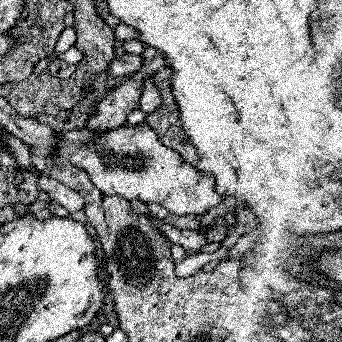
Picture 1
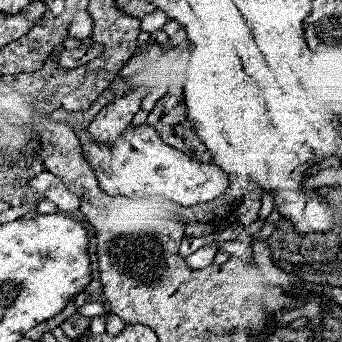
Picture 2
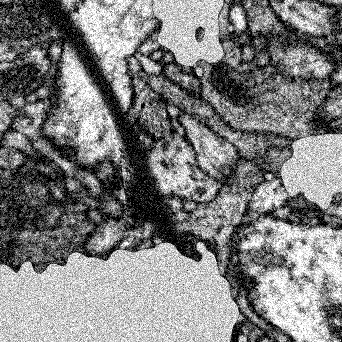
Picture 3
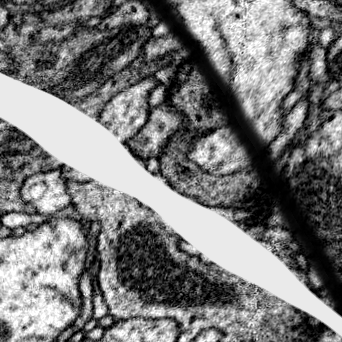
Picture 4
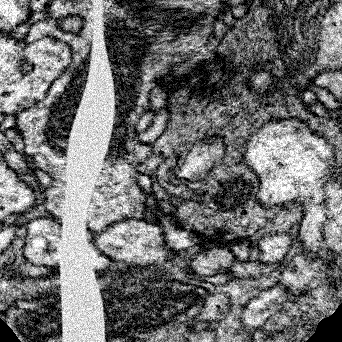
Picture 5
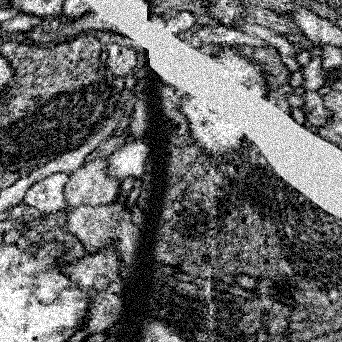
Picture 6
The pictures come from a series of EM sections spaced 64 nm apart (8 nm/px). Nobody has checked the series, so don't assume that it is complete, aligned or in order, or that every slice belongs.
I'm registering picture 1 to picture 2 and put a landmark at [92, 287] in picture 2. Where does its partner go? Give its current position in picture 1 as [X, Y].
[99, 307]

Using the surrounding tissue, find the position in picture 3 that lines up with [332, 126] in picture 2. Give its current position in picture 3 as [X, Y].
[35, 121]

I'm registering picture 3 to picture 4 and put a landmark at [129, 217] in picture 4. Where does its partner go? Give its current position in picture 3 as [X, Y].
[201, 233]

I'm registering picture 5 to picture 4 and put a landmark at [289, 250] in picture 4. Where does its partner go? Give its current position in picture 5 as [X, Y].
[214, 34]

